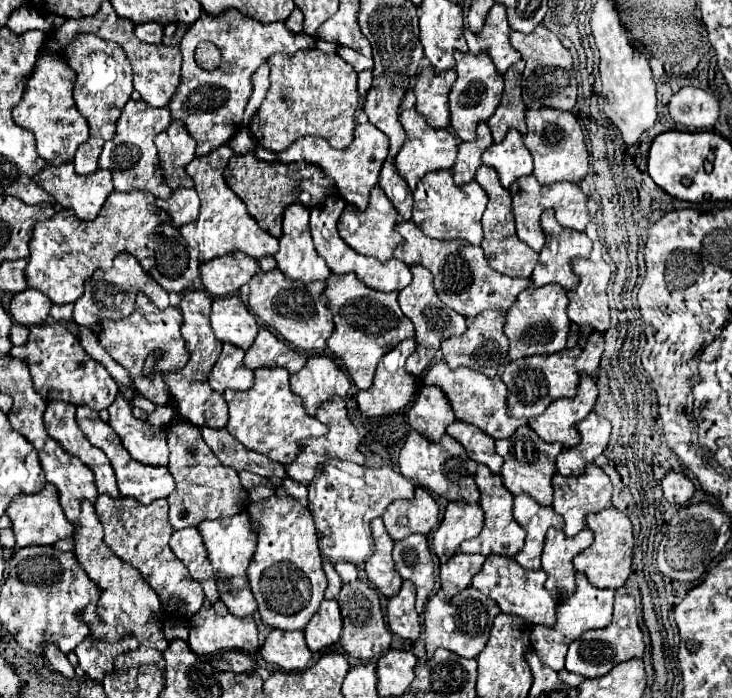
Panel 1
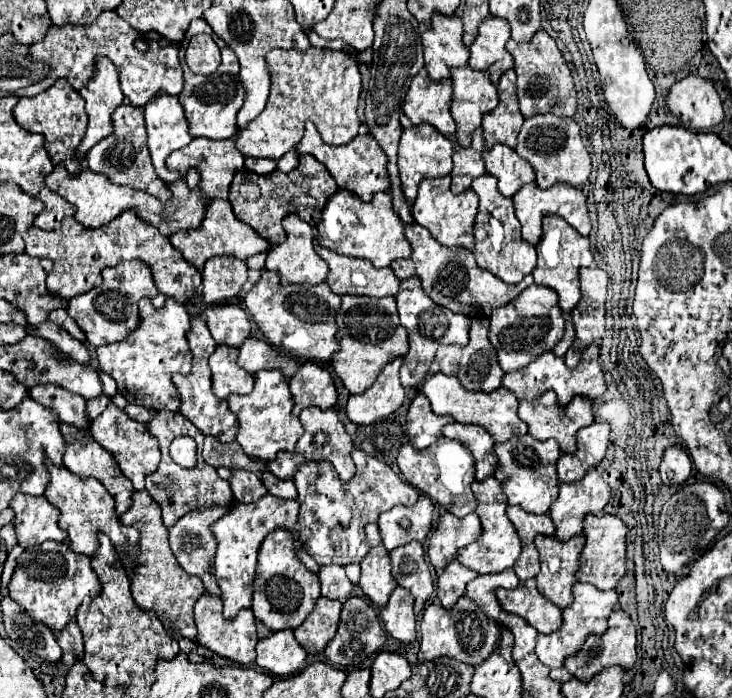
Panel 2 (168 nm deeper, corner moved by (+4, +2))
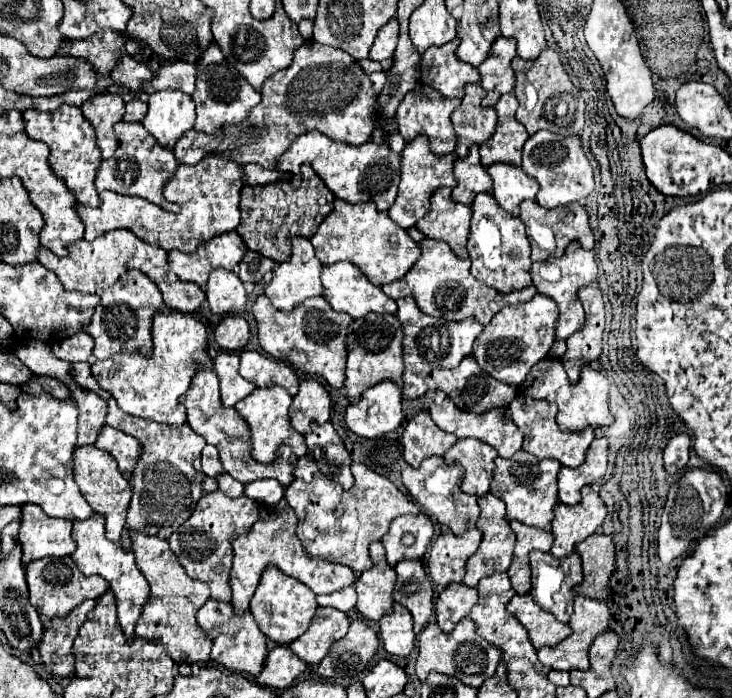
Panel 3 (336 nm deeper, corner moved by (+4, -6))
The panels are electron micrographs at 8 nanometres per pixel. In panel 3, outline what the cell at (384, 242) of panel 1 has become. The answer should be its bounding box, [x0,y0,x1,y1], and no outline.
[311,199,421,285]

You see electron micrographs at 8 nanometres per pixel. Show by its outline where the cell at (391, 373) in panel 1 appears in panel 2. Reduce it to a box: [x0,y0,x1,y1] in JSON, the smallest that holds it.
[347,357,403,425]

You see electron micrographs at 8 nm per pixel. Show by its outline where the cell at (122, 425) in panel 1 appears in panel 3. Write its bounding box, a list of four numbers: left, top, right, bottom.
[95,425,139,479]

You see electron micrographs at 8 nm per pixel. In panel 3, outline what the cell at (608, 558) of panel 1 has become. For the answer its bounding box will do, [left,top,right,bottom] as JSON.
[573,533,615,601]

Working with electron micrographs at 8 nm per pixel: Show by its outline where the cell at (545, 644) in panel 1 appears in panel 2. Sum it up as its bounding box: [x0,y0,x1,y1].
[535,583,617,669]

